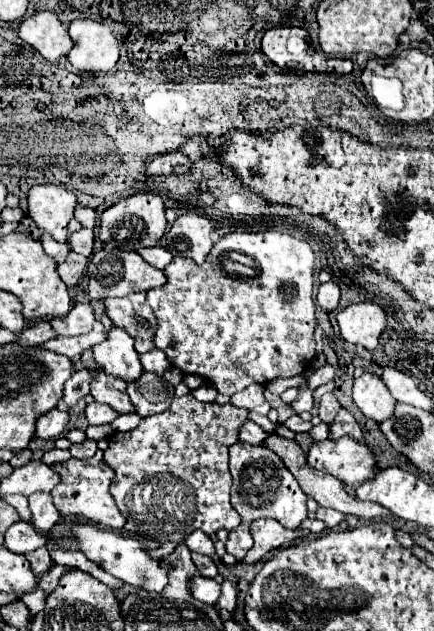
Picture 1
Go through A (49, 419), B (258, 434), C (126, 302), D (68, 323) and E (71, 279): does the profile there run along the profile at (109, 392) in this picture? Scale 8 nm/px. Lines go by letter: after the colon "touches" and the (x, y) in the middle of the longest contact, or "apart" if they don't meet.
A: apart
B: apart
C: apart
D: apart
E: apart

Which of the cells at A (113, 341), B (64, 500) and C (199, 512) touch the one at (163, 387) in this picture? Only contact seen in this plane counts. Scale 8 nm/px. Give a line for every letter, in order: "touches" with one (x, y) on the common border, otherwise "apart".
A: touches (136, 379)
B: apart
C: touches (162, 411)

